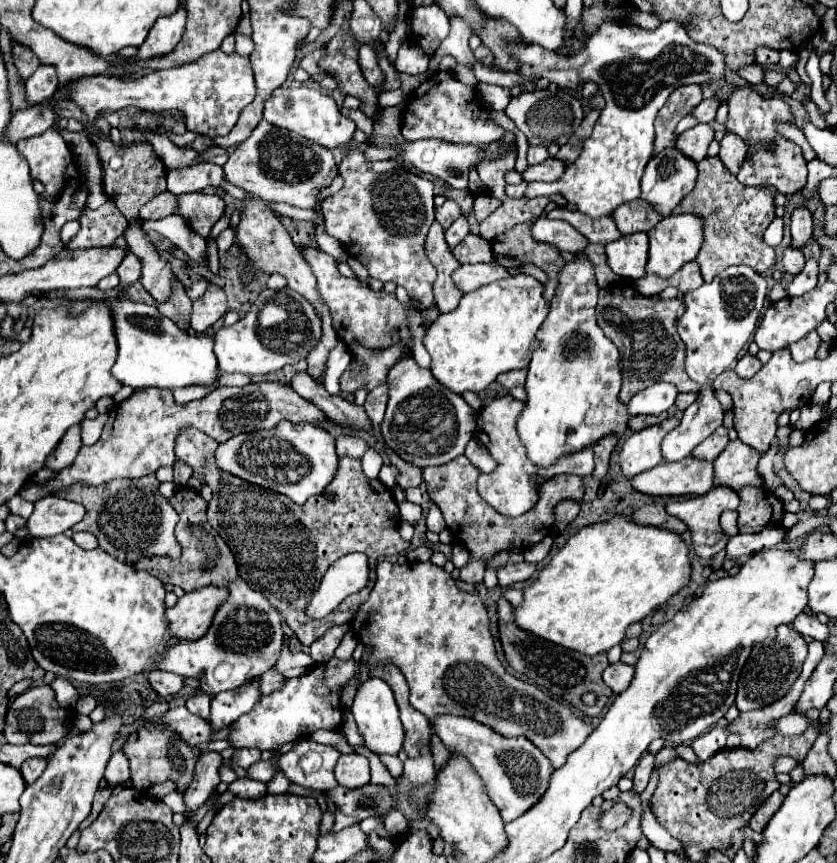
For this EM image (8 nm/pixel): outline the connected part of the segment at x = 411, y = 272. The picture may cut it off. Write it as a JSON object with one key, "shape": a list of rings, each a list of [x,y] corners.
{"shape":[[[352,150],[338,168],[344,178],[344,188],[322,202],[326,234],[336,238],[368,270],[370,278],[396,282],[406,288],[420,310],[430,308],[434,302],[432,284],[436,270],[426,258],[424,242],[428,226],[434,222],[434,184],[412,174],[398,160],[366,162],[360,150]]]}

